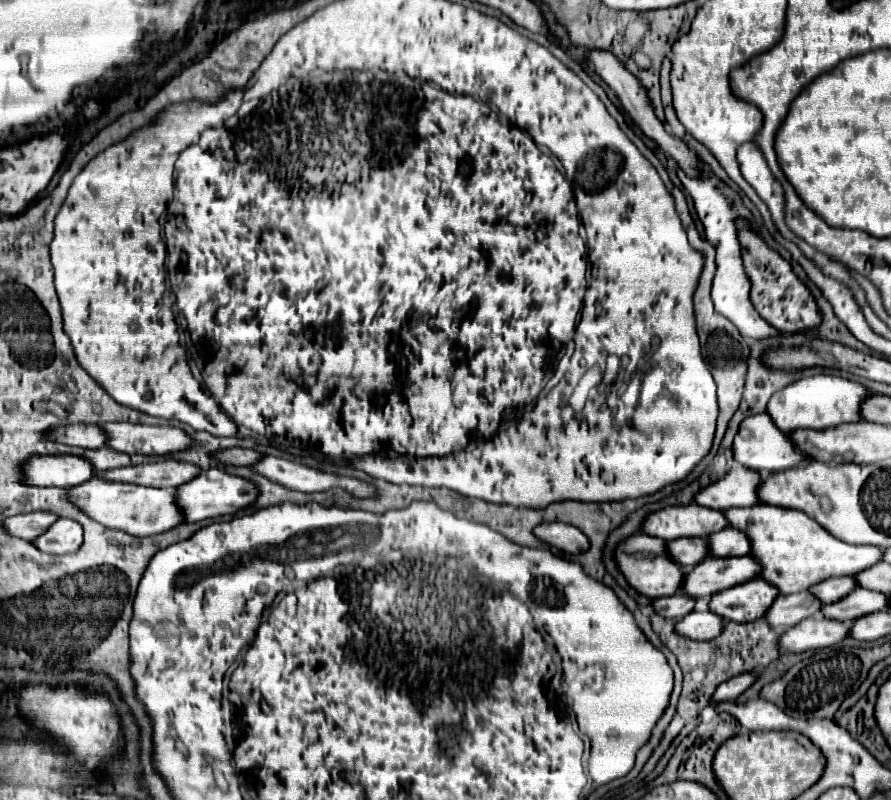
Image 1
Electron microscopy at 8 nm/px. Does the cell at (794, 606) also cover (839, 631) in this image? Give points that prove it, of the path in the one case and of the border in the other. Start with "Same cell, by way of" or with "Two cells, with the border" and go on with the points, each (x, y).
Two cells, with the border (779, 633), (793, 628), (794, 625), (799, 624), (801, 620), (805, 620), (809, 616), (820, 613)

